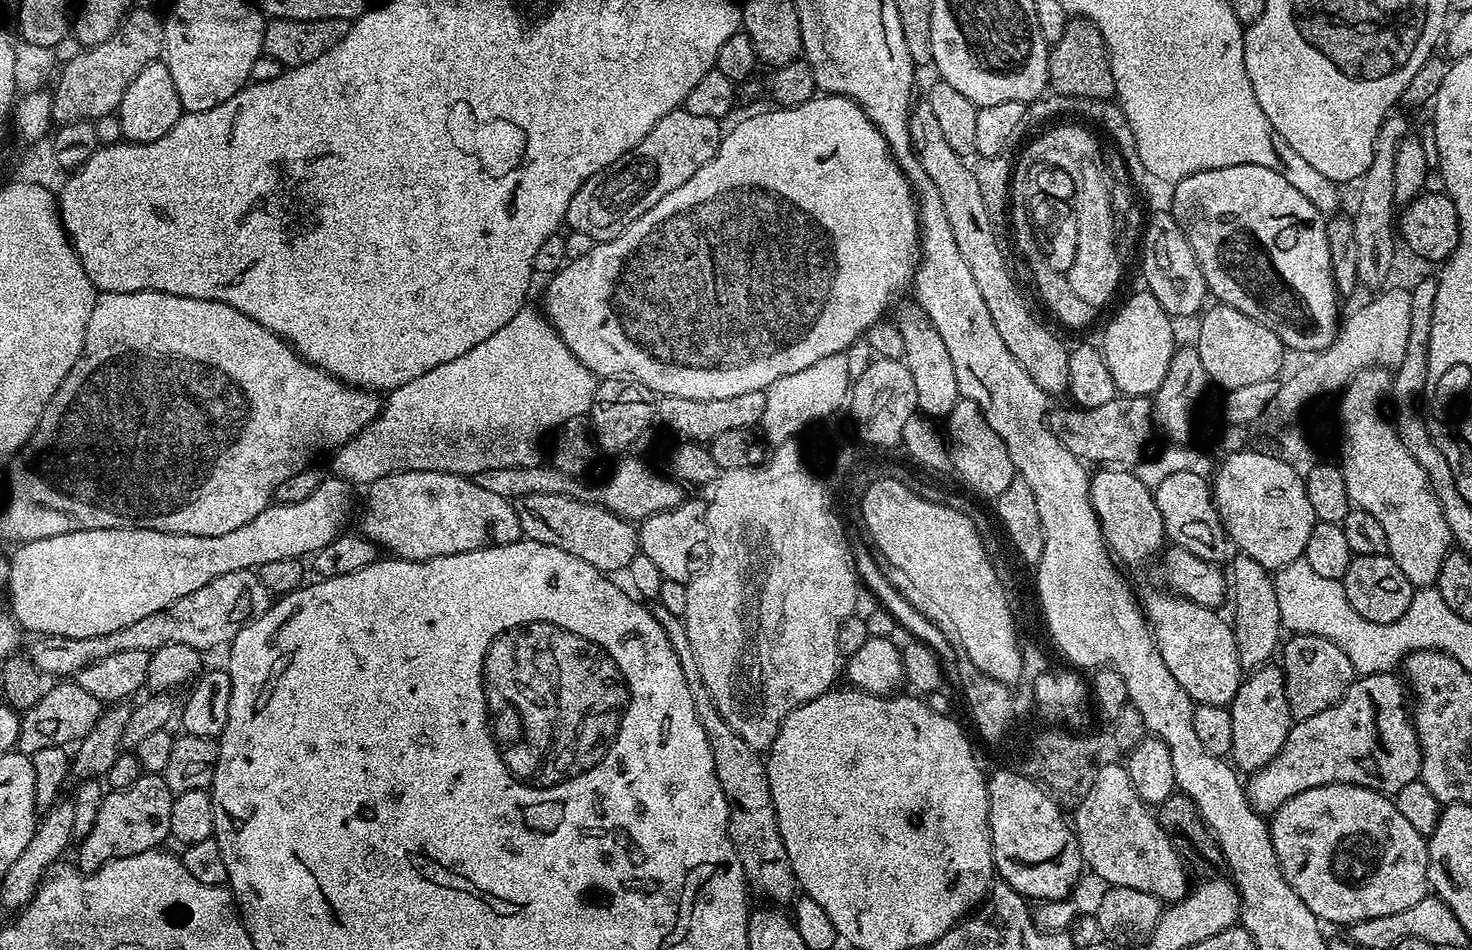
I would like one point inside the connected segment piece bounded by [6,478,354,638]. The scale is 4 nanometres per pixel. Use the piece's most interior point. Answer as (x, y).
(78, 585)

